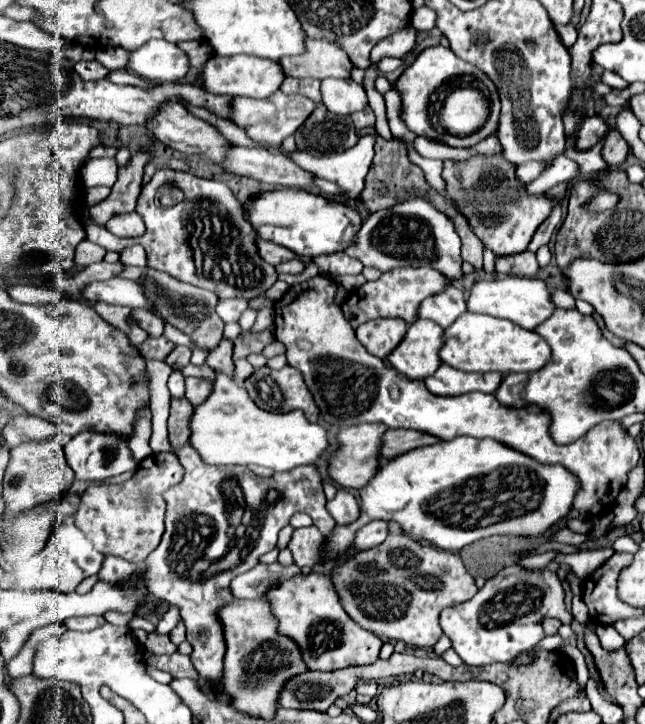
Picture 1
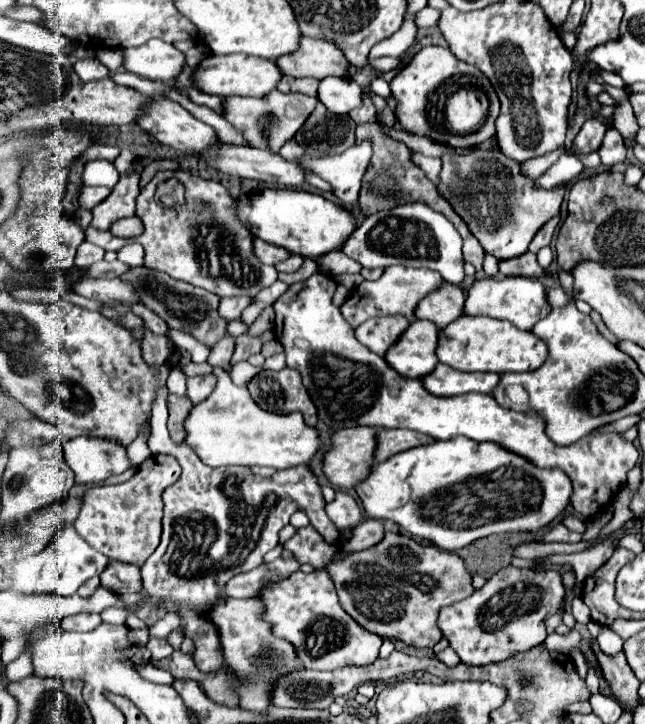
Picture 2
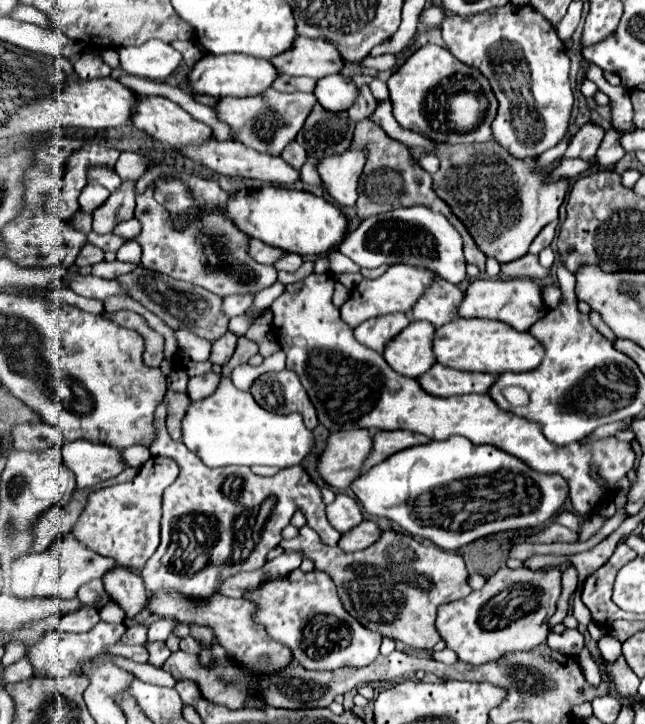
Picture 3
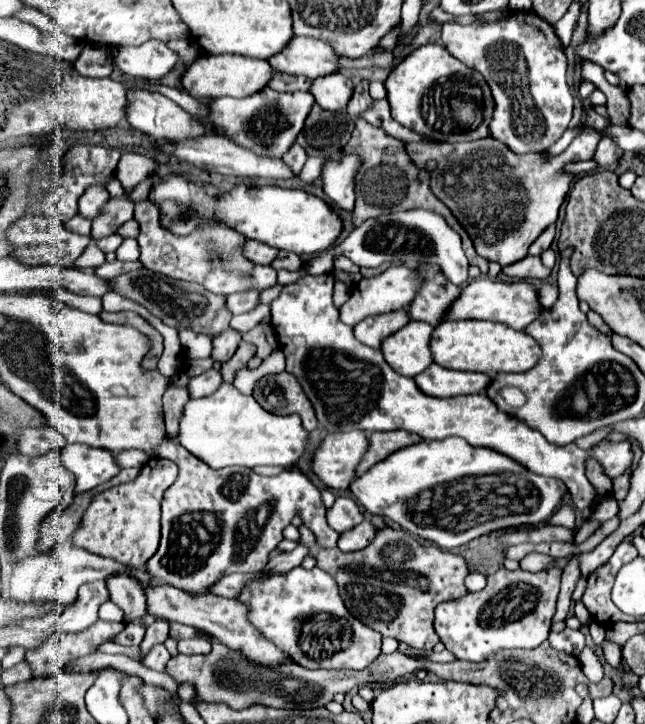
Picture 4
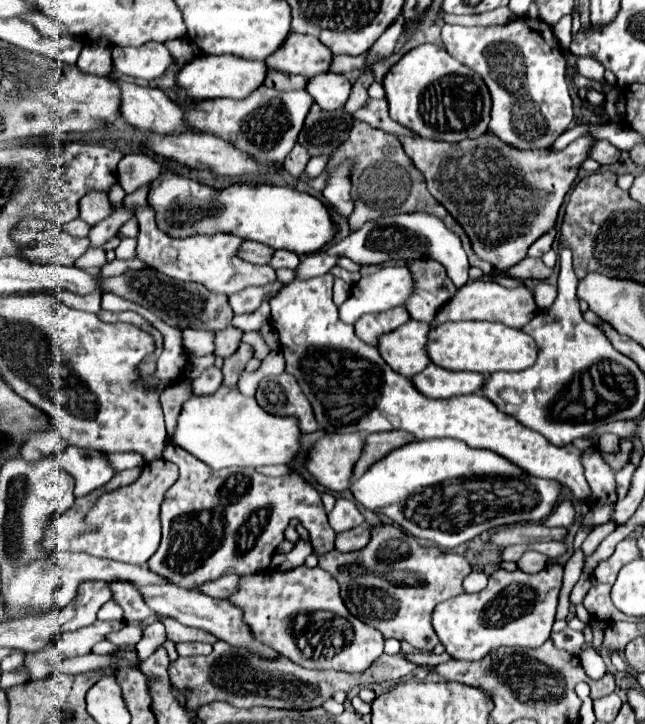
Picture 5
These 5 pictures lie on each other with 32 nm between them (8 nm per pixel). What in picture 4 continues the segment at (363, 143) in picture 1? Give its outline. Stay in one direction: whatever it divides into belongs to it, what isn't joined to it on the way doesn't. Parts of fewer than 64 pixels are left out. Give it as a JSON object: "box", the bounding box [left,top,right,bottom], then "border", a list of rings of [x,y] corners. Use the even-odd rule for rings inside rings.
{"box":[322,156,358,212],"border":[[[344,156],[342,160],[328,160],[322,170],[324,194],[344,212],[354,210],[354,174],[358,166],[358,156]]]}

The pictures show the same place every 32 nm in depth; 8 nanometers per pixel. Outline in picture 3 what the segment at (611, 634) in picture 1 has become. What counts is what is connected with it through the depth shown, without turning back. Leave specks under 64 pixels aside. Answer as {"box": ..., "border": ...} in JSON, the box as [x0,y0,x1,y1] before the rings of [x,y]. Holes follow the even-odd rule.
{"box":[598,636,620,662],"border":[[[606,636],[598,642],[600,646],[600,652],[602,652],[602,658],[606,658],[606,662],[616,662],[618,656],[620,656],[620,642],[614,642],[614,640],[608,640],[606,642]]]}

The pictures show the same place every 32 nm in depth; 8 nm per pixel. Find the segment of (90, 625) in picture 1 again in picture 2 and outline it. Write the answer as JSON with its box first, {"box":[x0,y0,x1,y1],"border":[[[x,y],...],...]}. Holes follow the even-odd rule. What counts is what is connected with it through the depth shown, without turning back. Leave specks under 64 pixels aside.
{"box":[51,614,102,632],"border":[[[78,614],[64,618],[62,622],[51,622],[62,626],[62,630],[69,632],[88,632],[94,630],[102,622],[99,614]]]}

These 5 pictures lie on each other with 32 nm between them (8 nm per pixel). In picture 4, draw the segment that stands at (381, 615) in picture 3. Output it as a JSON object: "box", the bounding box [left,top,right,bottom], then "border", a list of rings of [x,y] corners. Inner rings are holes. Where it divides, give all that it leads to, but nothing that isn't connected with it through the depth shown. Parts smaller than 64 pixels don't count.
{"box":[310,528,470,652],"border":[[[380,528],[376,530],[376,540],[358,552],[344,554],[338,548],[326,550],[312,544],[310,554],[316,562],[324,562],[326,556],[328,574],[338,582],[344,606],[352,616],[382,636],[396,638],[424,652],[430,652],[440,642],[432,626],[434,608],[440,602],[466,594],[464,578],[470,572],[466,560],[438,546],[422,546],[416,536],[406,530]]]}

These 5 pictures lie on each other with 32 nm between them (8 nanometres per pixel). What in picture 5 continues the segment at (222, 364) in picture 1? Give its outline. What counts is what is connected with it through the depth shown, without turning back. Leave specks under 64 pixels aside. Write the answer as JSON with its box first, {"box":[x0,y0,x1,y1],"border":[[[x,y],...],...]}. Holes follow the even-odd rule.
{"box":[214,324,244,358],"border":[[[232,324],[228,328],[224,328],[224,332],[216,332],[216,340],[214,340],[216,350],[214,350],[214,354],[222,356],[222,358],[228,358],[238,348],[242,334],[244,332],[238,330],[238,328],[234,328]]]}

